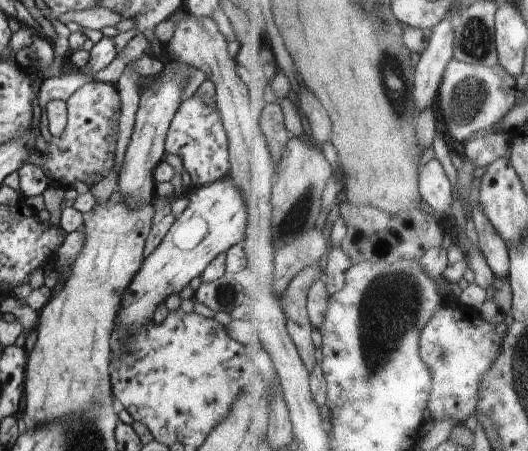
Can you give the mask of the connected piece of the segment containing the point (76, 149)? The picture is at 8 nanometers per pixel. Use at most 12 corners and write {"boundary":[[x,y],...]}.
{"boundary":[[84,83],[47,142],[44,174],[92,187],[115,164],[121,98]]}

